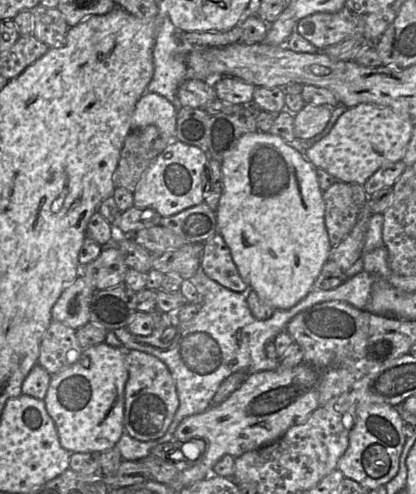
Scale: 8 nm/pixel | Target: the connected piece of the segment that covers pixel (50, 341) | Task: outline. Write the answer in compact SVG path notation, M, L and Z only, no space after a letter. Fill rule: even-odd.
M54 321L50 323L40 346L38 364L50 376L59 373L75 363L82 352L76 331L65 324Z

